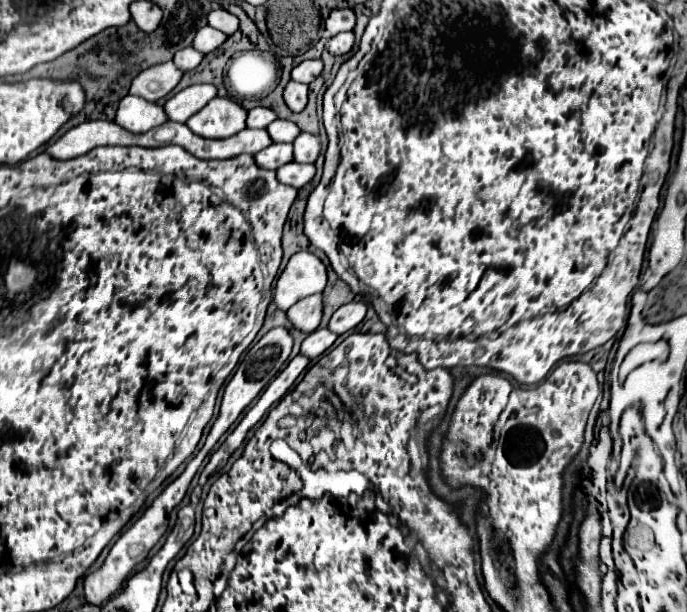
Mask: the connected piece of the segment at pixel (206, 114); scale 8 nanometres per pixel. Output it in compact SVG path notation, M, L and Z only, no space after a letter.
M215 98L203 112L197 112L187 120L191 132L203 138L229 138L241 132L247 124L247 110L231 98Z

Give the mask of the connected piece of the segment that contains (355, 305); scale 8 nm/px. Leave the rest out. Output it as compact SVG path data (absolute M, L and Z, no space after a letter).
M349 302L333 314L329 322L329 330L333 330L335 334L345 334L365 318L365 312L367 312L367 306L363 302Z

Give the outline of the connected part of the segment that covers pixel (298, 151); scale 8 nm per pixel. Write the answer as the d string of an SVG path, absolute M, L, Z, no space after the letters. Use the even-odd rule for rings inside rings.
M301 132L299 138L293 142L293 146L295 146L295 160L303 164L313 164L321 152L321 140L307 132Z

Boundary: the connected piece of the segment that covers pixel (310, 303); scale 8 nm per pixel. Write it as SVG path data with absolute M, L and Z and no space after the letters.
M313 294L299 300L287 310L287 316L293 322L293 326L299 328L301 332L309 334L317 330L323 316L323 294Z

